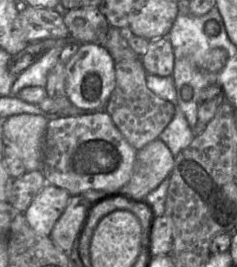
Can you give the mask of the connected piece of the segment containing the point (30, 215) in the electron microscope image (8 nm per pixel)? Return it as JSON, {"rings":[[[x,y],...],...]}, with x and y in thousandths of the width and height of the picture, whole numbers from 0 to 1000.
{"rings":[[[194,685],[101,794],[118,839],[165,876],[211,884],[295,738],[283,712]]]}

